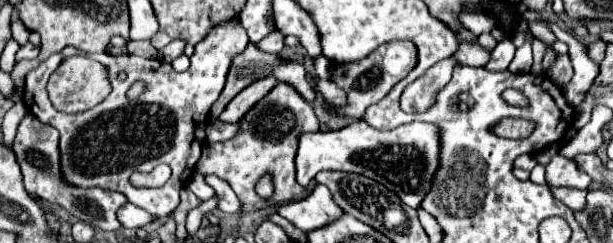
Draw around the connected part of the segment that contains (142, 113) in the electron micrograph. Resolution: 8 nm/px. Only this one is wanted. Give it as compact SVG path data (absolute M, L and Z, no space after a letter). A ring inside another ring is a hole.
M228 20L222 22L220 26L214 26L204 36L204 40L200 40L194 46L192 64L186 72L174 72L170 64L160 60L146 60L130 54L126 56L108 56L106 52L98 54L94 58L100 60L110 70L112 92L98 106L76 114L58 112L50 104L46 94L48 76L56 70L62 58L78 54L76 48L68 46L60 54L54 54L44 62L40 62L36 68L32 68L26 74L24 102L28 112L32 112L38 120L48 122L60 132L60 168L64 174L64 182L68 182L68 186L76 186L76 188L98 186L102 190L122 192L128 198L128 202L162 218L174 212L180 202L178 194L182 186L188 182L188 178L192 176L194 172L192 168L200 158L208 110L218 100L224 88L232 58L240 54L246 48L246 44L248 44L248 36L242 24L238 20ZM120 72L126 74L126 80L118 78ZM134 82L144 82L146 90L138 98L130 100L126 92ZM156 104L158 104L158 144L156 144ZM68 120L72 128L76 126L76 130L80 130L82 134L80 140L68 140ZM200 122L202 122L202 132L198 140L196 132L200 128ZM162 162L172 168L172 178L164 186L136 188L130 184L130 176L134 172L150 172Z

